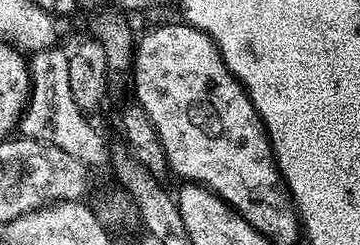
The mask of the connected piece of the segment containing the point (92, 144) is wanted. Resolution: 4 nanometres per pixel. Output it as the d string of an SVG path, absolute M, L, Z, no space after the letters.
M62 46L47 48L30 57L29 95L17 128L24 136L59 147L80 165L88 164L91 168L99 168L103 162L105 164L108 161L109 148L106 142L104 144L100 140L94 126L87 121L90 119L71 96L71 80L67 77L70 61L68 49L65 50Z

